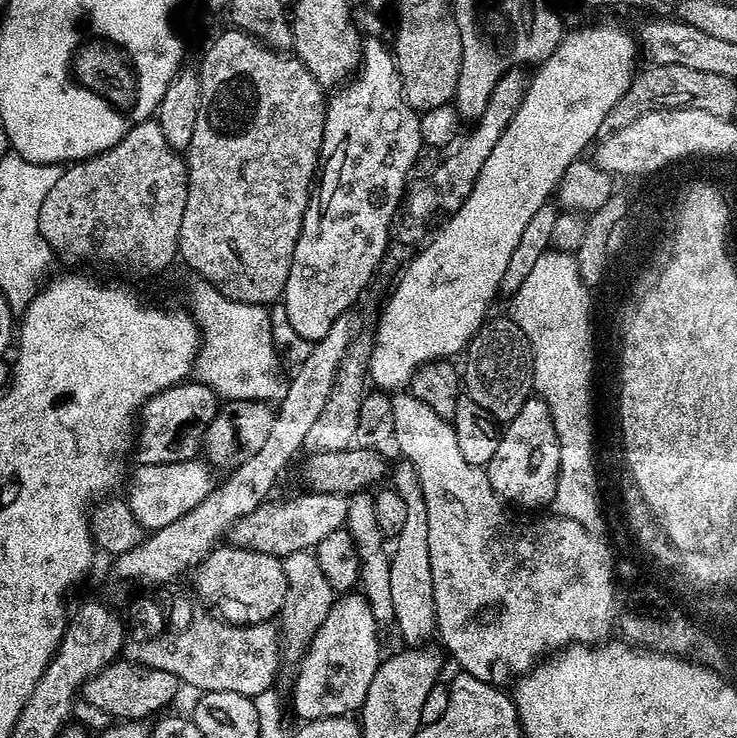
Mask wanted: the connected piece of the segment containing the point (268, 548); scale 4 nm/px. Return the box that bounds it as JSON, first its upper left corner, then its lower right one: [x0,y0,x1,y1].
[227,490,349,558]

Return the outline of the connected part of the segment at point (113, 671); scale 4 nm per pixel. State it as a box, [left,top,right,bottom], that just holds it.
[82,662,182,721]

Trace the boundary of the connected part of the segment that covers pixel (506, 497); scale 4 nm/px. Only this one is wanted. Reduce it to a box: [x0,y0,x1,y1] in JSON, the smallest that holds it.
[486,407,560,508]

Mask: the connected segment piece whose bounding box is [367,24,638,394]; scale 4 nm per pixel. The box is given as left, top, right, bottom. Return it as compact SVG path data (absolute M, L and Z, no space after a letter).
M600 24L593 32L588 28L571 32L561 39L554 54L533 71L536 73L527 81L517 112L486 158L469 196L445 219L448 221L441 226L440 233L432 241L429 239L420 249L425 248L405 266L392 297L385 302L368 359L367 379L373 380L377 389L388 394L407 389L412 376L424 364L459 357L467 349L485 323L484 315L492 299L500 292L502 274L506 274L506 265L510 263L510 254L514 254L514 246L518 246L518 238L522 238L522 230L526 230L540 207L549 203L566 166L581 159L584 147L601 135L602 122L630 87L638 68L638 44L633 33L631 36L616 24Z

